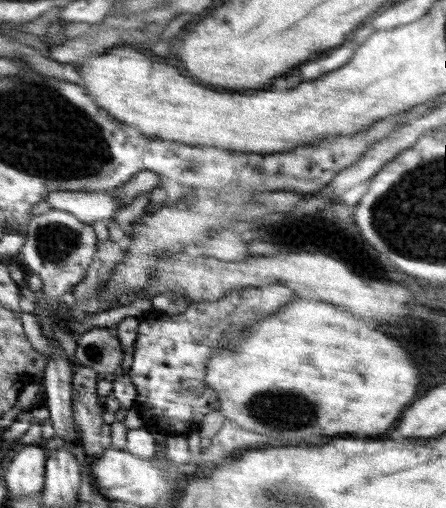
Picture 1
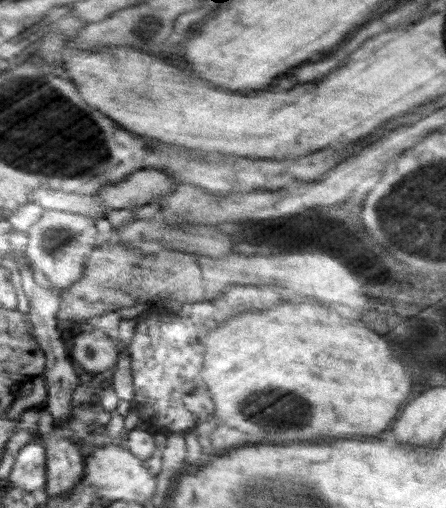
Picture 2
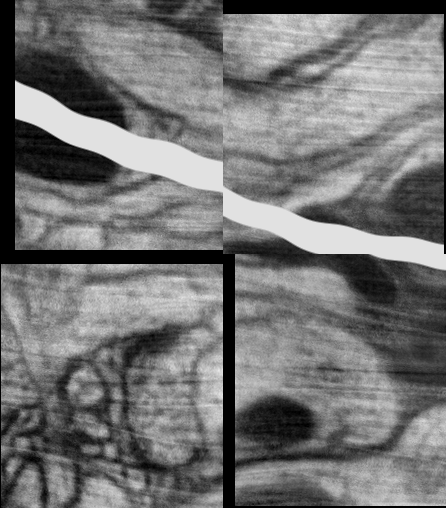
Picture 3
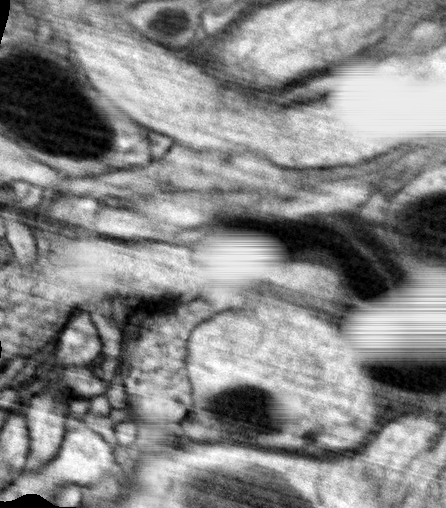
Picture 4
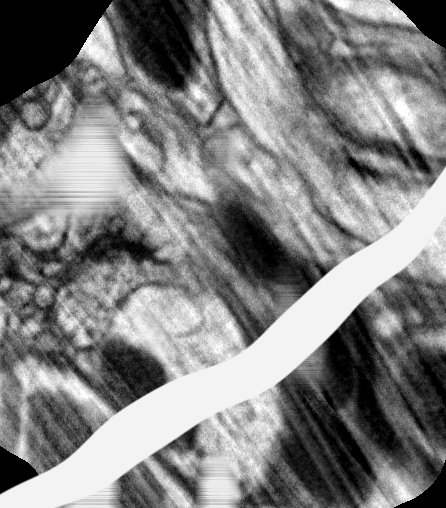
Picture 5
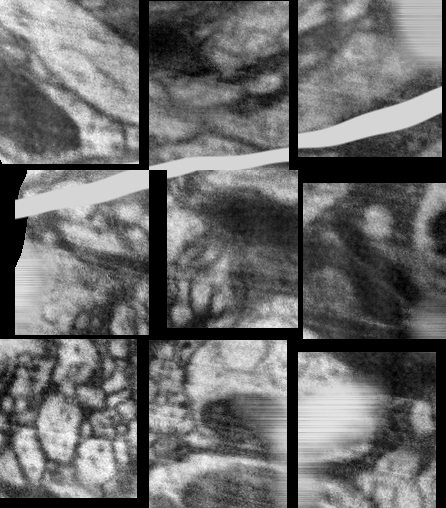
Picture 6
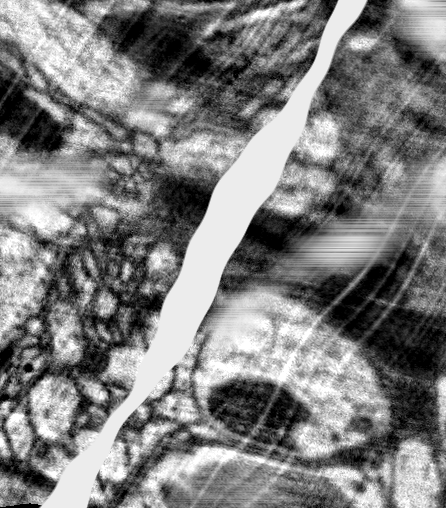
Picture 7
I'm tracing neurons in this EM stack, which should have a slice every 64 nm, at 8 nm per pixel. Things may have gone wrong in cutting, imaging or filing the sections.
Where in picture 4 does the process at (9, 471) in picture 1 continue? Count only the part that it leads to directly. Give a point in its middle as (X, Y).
(14, 440)

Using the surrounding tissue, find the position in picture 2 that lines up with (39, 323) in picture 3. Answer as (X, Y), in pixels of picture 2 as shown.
(48, 282)

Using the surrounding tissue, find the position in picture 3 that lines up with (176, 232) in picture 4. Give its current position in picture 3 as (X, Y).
(185, 244)

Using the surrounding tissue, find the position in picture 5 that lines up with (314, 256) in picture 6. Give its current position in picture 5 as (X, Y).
(289, 275)

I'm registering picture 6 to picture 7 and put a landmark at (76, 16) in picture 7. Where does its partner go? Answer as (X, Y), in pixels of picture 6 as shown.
(82, 11)

